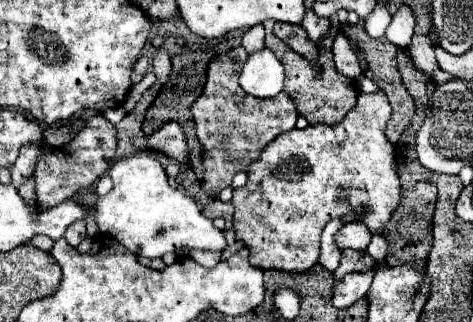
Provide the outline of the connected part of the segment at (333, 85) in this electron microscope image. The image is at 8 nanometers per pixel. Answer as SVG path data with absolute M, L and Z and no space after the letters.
M271 20L263 22L265 26L265 48L269 48L285 66L285 94L295 102L297 112L309 122L309 124L339 124L345 114L355 106L357 102L357 84L339 74L333 62L333 56L327 56L327 52L319 52L319 62L321 62L321 74L317 74L311 64L307 60L303 60L303 56L299 56L297 52L291 52L291 48L287 48L287 44L283 44L283 40L279 40L273 34L273 24Z

